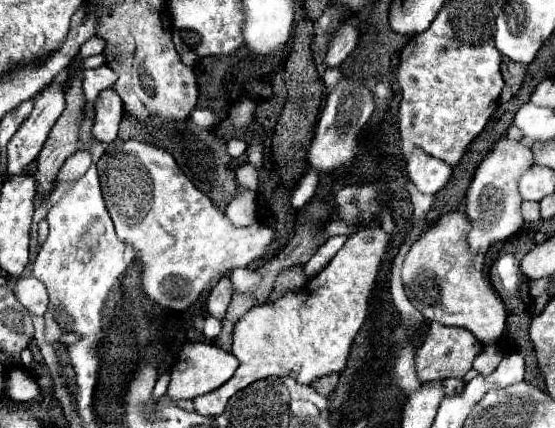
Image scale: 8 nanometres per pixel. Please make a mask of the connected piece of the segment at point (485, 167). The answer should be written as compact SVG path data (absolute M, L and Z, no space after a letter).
M505 135L495 143L493 151L479 165L479 169L469 185L467 199L465 199L465 209L473 223L473 229L469 235L469 247L477 253L477 261L475 261L477 267L483 265L483 255L491 243L509 239L523 227L523 219L519 213L523 199L517 191L517 181L519 181L521 173L527 171L527 167L531 167L531 165L533 165L531 149L521 145L519 141L507 141Z

